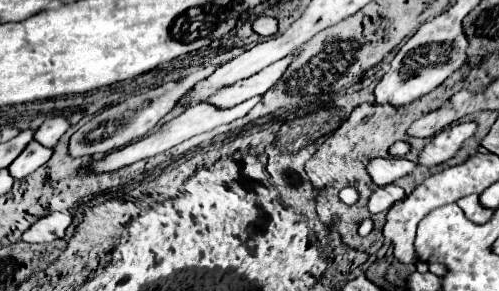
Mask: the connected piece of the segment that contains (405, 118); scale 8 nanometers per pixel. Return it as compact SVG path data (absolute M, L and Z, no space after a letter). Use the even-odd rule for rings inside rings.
M417 102L407 104L403 108L395 108L391 104L359 104L351 112L351 116L329 136L329 140L325 140L325 144L321 144L317 148L317 152L305 164L305 172L315 188L315 210L319 214L319 220L329 230L339 232L341 242L345 246L359 250L359 252L367 252L367 254L375 254L383 246L381 228L385 224L385 216L373 216L367 210L367 200L373 192L373 182L371 182L369 174L365 172L365 166L371 158L377 158L377 156L389 158L391 156L389 148L399 140L411 144L411 150L407 152L405 158L417 164L417 156L423 150L425 140L407 138L405 128L403 128L403 126L409 126L413 120L417 120ZM345 186L351 186L359 192L359 200L353 206L343 204L339 198L339 190L343 190ZM367 218L375 222L375 230L369 236L361 238L357 234L357 228Z

